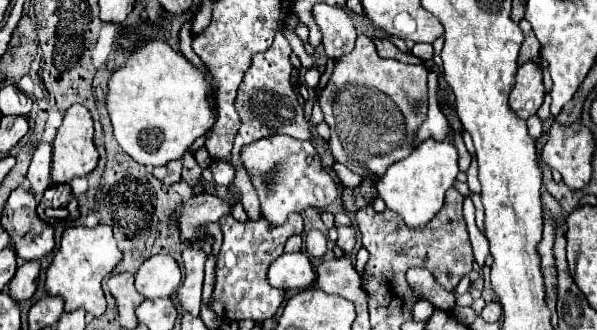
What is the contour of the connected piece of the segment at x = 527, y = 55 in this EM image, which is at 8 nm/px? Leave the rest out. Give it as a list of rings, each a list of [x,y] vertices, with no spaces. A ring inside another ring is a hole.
[[[526,19],[520,21],[520,29],[524,33],[524,43],[520,47],[520,55],[518,55],[518,65],[524,65],[524,61],[532,61],[542,69],[542,59],[540,59],[540,45],[538,39],[534,37],[534,31],[530,27],[530,23]]]

